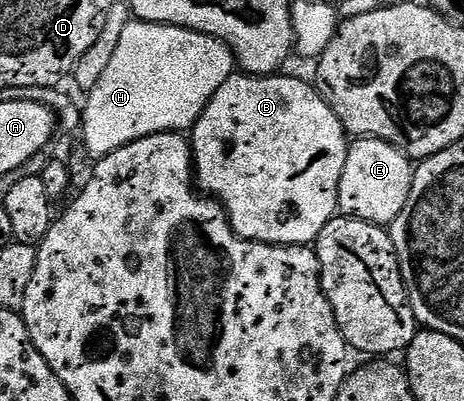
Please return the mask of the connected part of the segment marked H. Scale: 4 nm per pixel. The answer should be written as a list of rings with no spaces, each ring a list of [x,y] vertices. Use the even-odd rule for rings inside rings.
[[[131,20],[127,28],[123,28],[123,36],[119,36],[119,45],[103,76],[99,76],[99,84],[88,91],[86,98],[89,99],[83,102],[83,135],[90,159],[106,158],[111,152],[143,136],[188,131],[197,123],[215,92],[223,88],[234,72],[232,50],[215,36],[200,34],[182,26],[161,26],[157,22]]]

